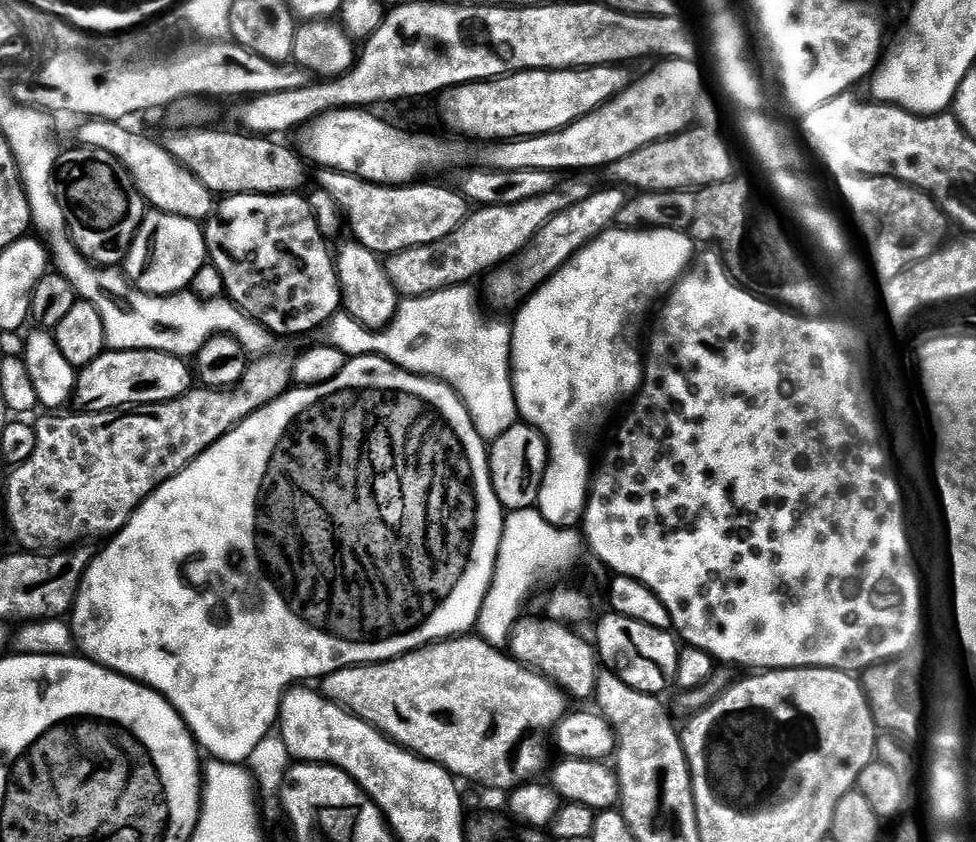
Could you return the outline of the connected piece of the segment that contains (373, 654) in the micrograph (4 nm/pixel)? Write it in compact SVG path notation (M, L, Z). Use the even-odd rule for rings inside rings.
M345 363L344 369L324 384L293 387L276 400L257 408L189 461L176 476L158 485L125 519L129 520L124 529L120 533L117 531L111 537L113 540L89 562L80 580L76 600L74 596L70 604L70 627L75 647L92 663L160 693L180 715L196 744L205 753L208 751L209 757L224 760L227 764L243 765L254 748L269 735L268 731L271 728L273 731L285 690L297 682L319 681L341 668L381 664L383 660L393 660L416 648L467 635L469 629L477 625L491 588L489 581L473 582L464 576L466 570L458 570L461 578L450 576L442 568L442 540L436 548L436 542L426 540L422 534L424 496L432 496L428 490L438 488L436 484L430 484L432 480L442 480L442 468L450 463L451 449L456 446L454 434L430 408L428 413L418 395L395 387L387 388L356 364L359 363Z

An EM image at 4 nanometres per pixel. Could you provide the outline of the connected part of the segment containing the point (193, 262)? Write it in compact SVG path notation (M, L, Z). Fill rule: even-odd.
M148 210L128 248L128 257L123 261L122 268L124 272L132 268L128 280L136 276L134 280L140 280L144 290L148 288L146 295L170 296L191 285L198 270L205 267L207 250L203 227L197 221L169 212Z

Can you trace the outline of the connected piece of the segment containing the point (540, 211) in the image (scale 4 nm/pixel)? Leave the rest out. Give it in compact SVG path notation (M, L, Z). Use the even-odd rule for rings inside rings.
M572 178L569 180L572 180L569 182L568 185L565 186L564 192L544 192L541 191L539 194L535 195L529 195L524 200L519 200L518 202L514 202L513 204L495 204L494 206L490 206L489 208L485 208L483 206L477 207L475 210L472 210L472 213L465 215L463 219L461 219L460 224L457 226L456 229L453 230L452 233L448 234L448 236L442 238L441 240L434 241L432 244L424 244L419 245L417 248L407 248L406 250L402 250L401 252L395 253L391 257L392 260L389 262L387 261L386 269L387 274L389 278L393 282L393 286L395 286L396 291L399 292L399 295L401 297L413 297L413 296L422 296L429 294L434 291L442 291L444 288L451 288L455 284L467 284L469 281L471 281L473 278L471 276L474 276L477 274L477 272L480 272L486 268L493 269L495 266L501 265L503 262L511 261L513 257L515 257L517 254L524 251L524 248L527 247L528 243L531 242L533 238L535 238L535 234L543 225L549 220L553 215L555 215L558 212L565 211L569 205L576 204L583 198L593 195L594 188L592 188L592 184L588 180L576 180L580 178Z

